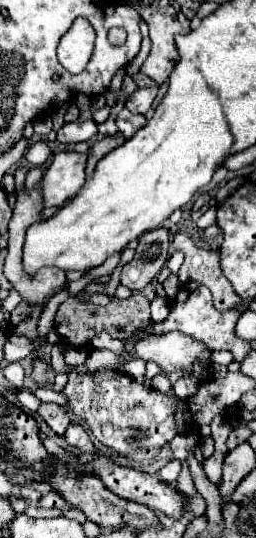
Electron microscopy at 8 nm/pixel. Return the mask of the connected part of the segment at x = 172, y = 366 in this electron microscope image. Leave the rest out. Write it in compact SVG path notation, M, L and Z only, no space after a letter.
M177 331L163 333L163 335L143 333L133 343L131 355L143 361L155 361L165 371L151 380L153 388L161 393L172 389L168 377L171 371L189 369L195 359L203 359L205 363L209 363L211 357L211 353L199 341L193 341L193 337L187 337Z

